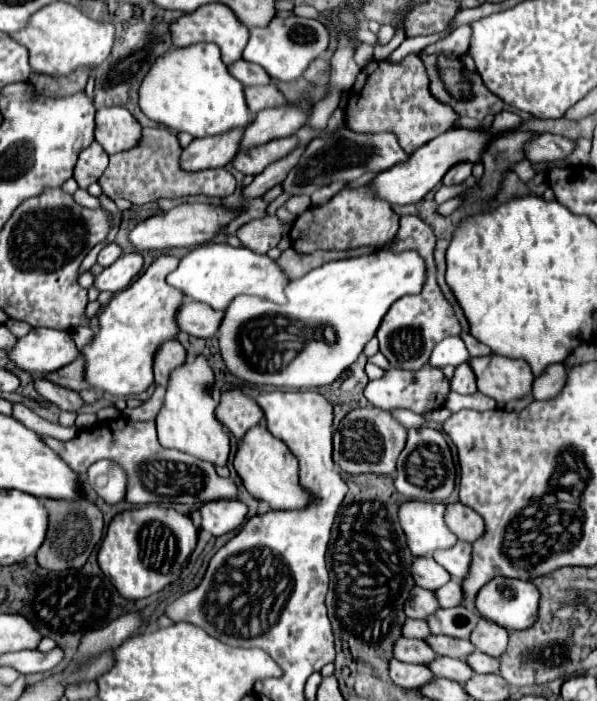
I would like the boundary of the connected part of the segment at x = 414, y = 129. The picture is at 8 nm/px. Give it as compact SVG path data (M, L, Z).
M417 54L407 56L399 64L387 60L369 62L357 76L349 96L349 108L345 110L347 128L355 132L391 132L407 154L449 130L457 118L449 106L431 96L427 72Z

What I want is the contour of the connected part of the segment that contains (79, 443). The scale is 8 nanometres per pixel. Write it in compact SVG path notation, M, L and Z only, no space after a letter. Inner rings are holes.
M119 416L115 420L97 422L91 428L79 430L75 438L61 442L51 436L41 436L49 448L53 448L73 472L87 472L91 464L97 460L115 460L127 474L127 492L125 500L135 506L159 504L159 502L179 502L201 506L211 500L233 498L237 494L237 486L231 478L221 478L215 472L215 466L203 462L195 456L183 454L179 450L167 450L159 444L155 422L135 422L127 416Z

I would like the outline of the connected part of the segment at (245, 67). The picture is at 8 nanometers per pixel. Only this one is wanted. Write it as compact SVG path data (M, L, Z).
M237 60L237 64L229 64L227 68L243 86L259 86L259 84L271 82L267 72L263 72L263 68L259 68L259 64L251 64L247 60Z

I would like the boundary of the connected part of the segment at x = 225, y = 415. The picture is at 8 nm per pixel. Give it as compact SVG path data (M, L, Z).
M241 390L223 392L221 402L215 408L215 416L235 438L243 438L249 428L263 420L263 412L259 404L255 404L255 398Z

